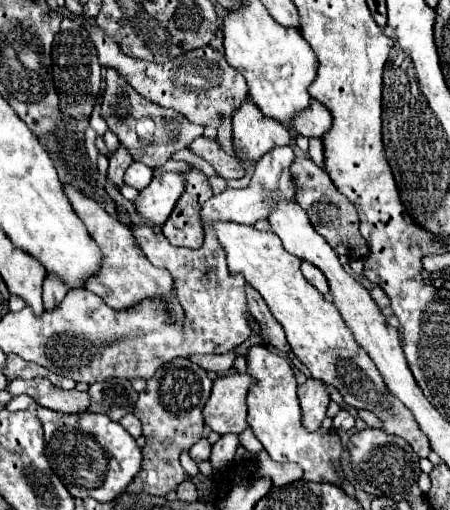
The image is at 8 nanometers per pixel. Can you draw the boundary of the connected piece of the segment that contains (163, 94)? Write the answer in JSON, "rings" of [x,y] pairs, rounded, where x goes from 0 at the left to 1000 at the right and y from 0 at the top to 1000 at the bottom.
{"rings":[[[213,49],[196,53],[196,65],[213,88],[218,116],[231,131],[253,131],[262,135],[280,159],[324,194],[378,210],[409,229],[418,229],[427,241],[440,241],[449,249],[489,249],[498,229],[516,229],[516,222],[547,198],[551,190],[551,167],[520,131],[507,127],[502,112],[489,108],[489,100],[471,96],[467,88],[449,96],[431,96],[422,104],[404,104],[404,112],[391,112],[387,120],[369,124],[333,124],[333,120],[311,120],[298,112],[276,108],[262,88]]]}

